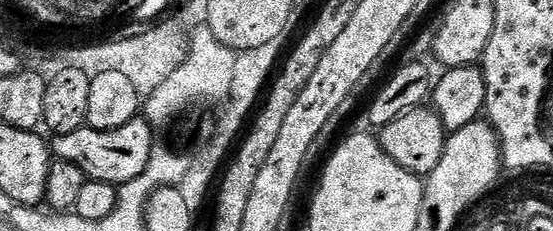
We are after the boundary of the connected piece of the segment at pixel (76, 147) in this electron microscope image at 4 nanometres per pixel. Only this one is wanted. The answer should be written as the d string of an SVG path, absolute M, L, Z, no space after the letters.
M137 117L121 125L121 129L112 131L98 131L88 126L73 129L73 133L54 136L49 147L55 159L64 159L77 165L77 169L81 169L81 173L85 173L88 180L112 183L118 189L123 184L141 177L153 150L151 134L151 124L146 118Z

